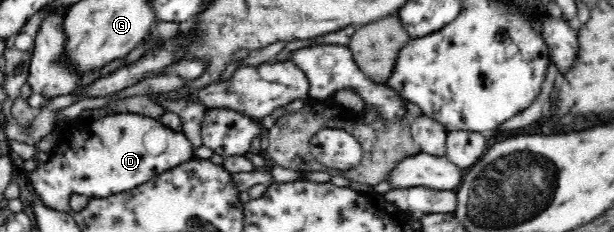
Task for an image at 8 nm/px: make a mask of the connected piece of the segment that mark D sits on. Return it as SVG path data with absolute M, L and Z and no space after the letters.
M125 112L97 119L75 119L60 126L57 145L49 159L37 164L23 178L35 191L35 197L53 211L70 211L67 200L73 195L106 199L129 191L156 175L194 158L192 143L161 122L144 114Z

